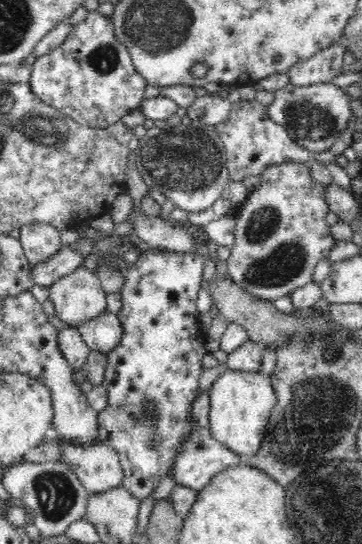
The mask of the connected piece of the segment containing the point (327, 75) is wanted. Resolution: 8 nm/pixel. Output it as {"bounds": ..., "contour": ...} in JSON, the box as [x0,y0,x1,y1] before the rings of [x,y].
{"bounds":[288,42,346,86],"contour":[[[341,42],[323,49],[310,59],[299,61],[288,70],[290,83],[295,86],[309,86],[332,82],[344,73],[343,54],[346,49]]]}

